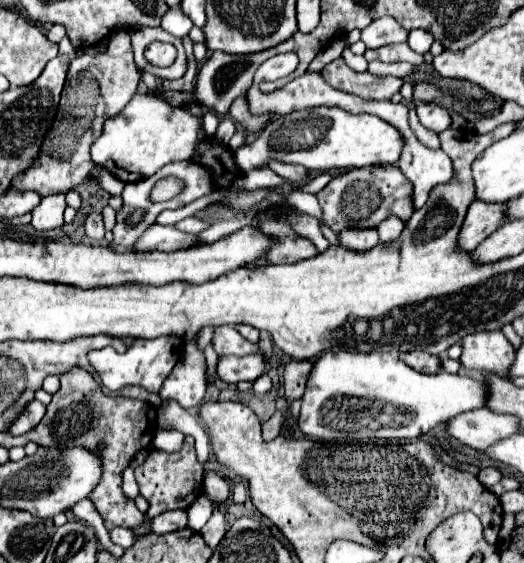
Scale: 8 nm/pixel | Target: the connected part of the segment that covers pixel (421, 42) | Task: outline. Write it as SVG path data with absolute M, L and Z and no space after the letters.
M412 30L410 36L408 36L408 46L410 46L414 52L418 52L418 54L430 50L432 42L434 42L434 40L432 40L432 34L428 34L428 32L424 32L424 30Z

